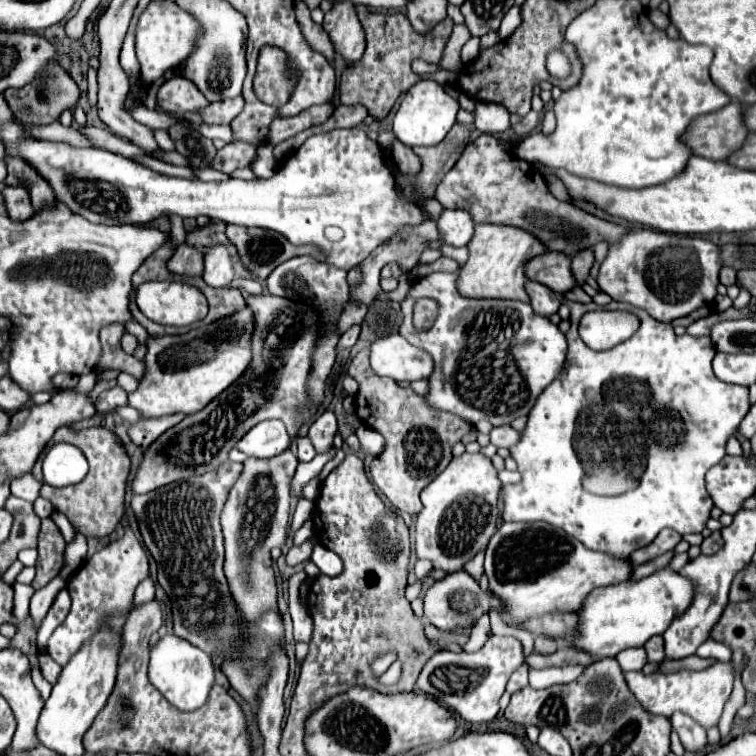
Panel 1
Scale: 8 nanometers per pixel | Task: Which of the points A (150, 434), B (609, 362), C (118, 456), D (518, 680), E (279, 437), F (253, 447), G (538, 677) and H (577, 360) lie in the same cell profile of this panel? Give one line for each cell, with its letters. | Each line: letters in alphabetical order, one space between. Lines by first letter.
A
B H
C
D
E F
G

